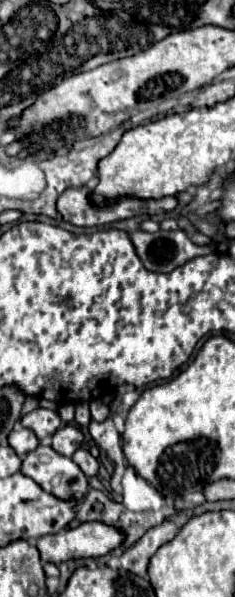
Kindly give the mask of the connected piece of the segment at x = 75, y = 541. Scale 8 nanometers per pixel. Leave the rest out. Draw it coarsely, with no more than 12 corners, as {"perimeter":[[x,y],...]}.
{"perimeter":[[103,522],[41,536],[41,560],[61,564],[119,548],[125,534]]}

